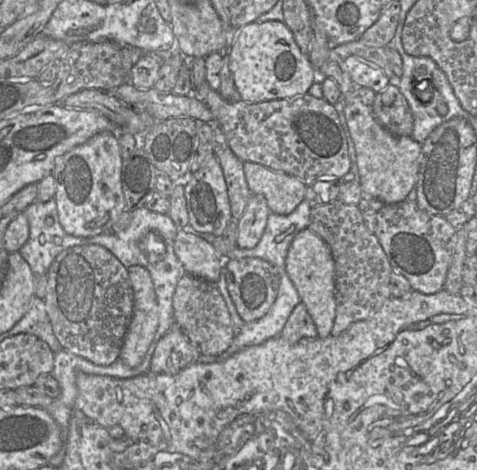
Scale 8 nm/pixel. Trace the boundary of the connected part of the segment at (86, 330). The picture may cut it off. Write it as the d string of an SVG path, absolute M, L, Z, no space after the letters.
M88 244L59 253L46 277L45 310L61 347L96 365L116 361L134 309L128 268L105 247Z

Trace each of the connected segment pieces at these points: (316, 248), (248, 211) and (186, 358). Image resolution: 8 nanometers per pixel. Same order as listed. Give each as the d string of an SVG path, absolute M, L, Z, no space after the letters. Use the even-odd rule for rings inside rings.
M308 228L296 232L285 259L285 269L315 323L317 337L330 336L336 315L336 301L335 262L328 244Z
M251 194L243 215L238 219L236 246L245 249L255 247L264 233L270 213L265 198Z
M173 325L156 344L149 372L175 375L188 365L196 363L200 355L199 349L181 329Z

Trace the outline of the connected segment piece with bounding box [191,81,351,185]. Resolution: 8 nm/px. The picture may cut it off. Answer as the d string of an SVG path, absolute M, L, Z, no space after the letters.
M206 81L193 88L191 94L208 106L224 132L230 149L243 162L255 162L271 170L295 176L306 185L319 179L342 178L350 172L351 159L339 115L333 104L323 98L318 99L307 93L295 98L259 103L230 101L212 89Z

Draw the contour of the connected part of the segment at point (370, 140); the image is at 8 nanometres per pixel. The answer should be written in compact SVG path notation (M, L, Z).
M357 90L345 95L344 114L356 152L357 182L360 184L364 196L376 198L384 204L404 201L417 182L422 144L413 140L411 136L396 137L385 130L373 117L371 107L362 102Z

